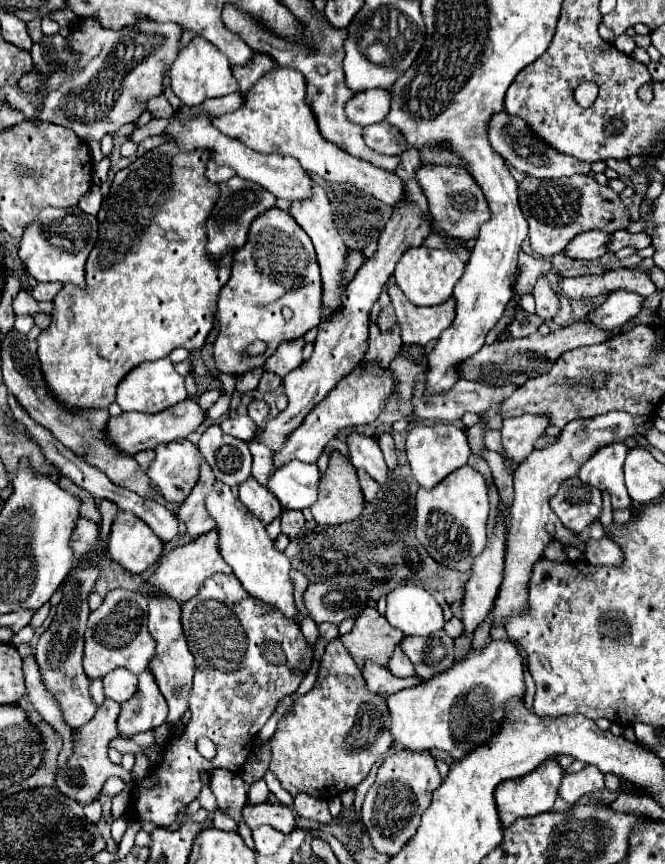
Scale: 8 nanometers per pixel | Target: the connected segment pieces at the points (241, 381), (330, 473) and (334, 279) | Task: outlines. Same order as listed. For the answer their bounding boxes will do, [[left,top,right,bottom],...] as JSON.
[[236,367,264,393],[310,449,364,525],[288,181,346,317]]

